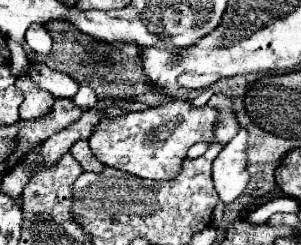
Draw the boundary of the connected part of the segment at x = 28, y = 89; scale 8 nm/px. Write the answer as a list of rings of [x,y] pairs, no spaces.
[[[22,74],[16,80],[16,86],[24,94],[24,102],[20,106],[22,120],[38,120],[38,118],[44,118],[44,114],[48,114],[52,110],[54,96],[48,90],[38,88],[28,74]]]

